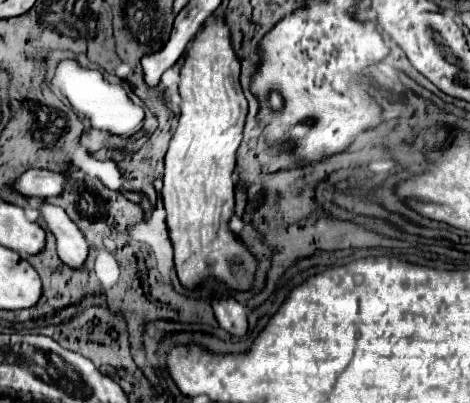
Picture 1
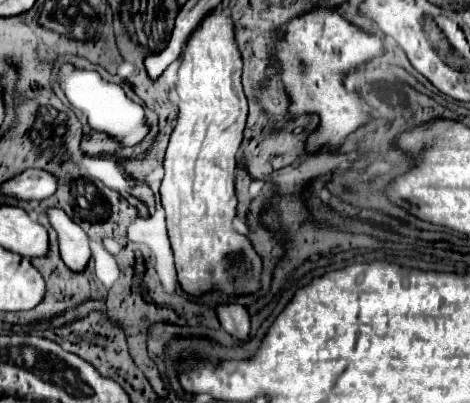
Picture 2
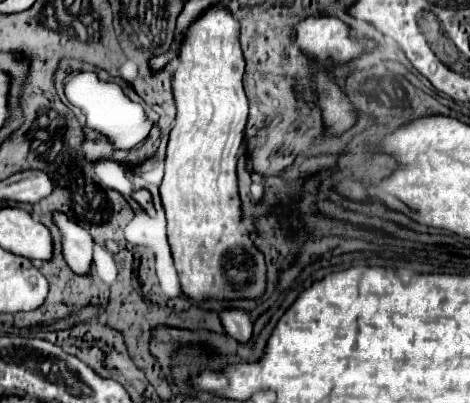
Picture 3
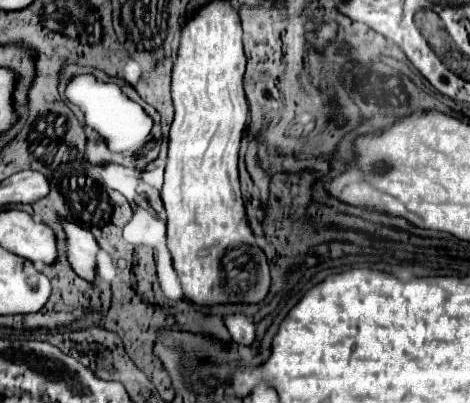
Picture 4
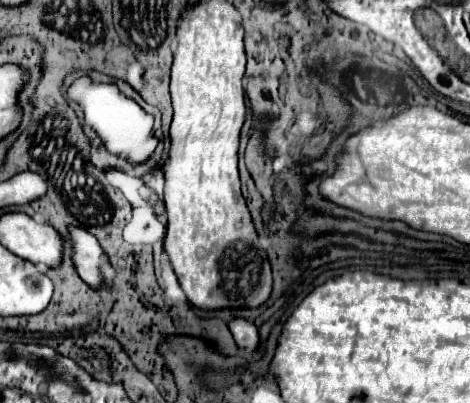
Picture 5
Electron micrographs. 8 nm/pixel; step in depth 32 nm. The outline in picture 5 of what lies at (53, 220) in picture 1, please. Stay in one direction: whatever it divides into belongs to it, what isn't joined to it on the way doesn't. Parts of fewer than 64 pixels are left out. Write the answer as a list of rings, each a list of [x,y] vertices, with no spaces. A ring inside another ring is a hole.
[[[68,226],[68,232],[72,240],[72,252],[74,252],[72,262],[78,276],[92,288],[100,288],[102,286],[102,276],[100,276],[102,248],[98,240],[90,232],[84,232],[84,228]]]

